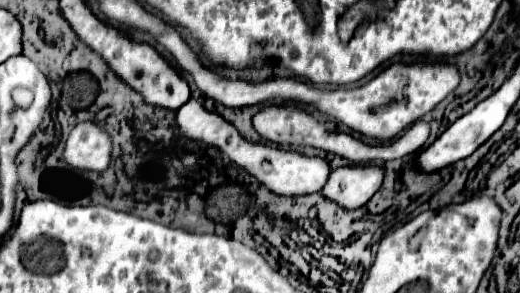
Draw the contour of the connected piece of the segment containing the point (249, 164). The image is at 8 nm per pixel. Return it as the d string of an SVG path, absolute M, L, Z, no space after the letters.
M196 99L188 101L176 111L174 125L178 127L180 135L198 141L210 147L218 147L224 155L228 155L238 167L246 169L252 177L258 179L264 187L268 187L276 195L286 195L286 197L298 197L298 195L308 195L308 193L318 193L322 185L328 181L330 175L330 165L320 159L320 157L306 157L296 151L280 149L276 145L262 145L262 143L248 143L232 123L224 121L224 117L206 111Z

